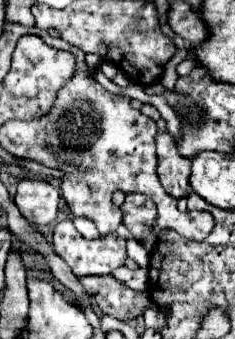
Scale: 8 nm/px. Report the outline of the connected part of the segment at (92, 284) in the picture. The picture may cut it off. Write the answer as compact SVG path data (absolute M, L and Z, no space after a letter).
M82 276L78 280L84 286L86 294L94 298L96 306L116 320L134 320L142 316L146 308L154 306L148 290L136 292L114 276Z

